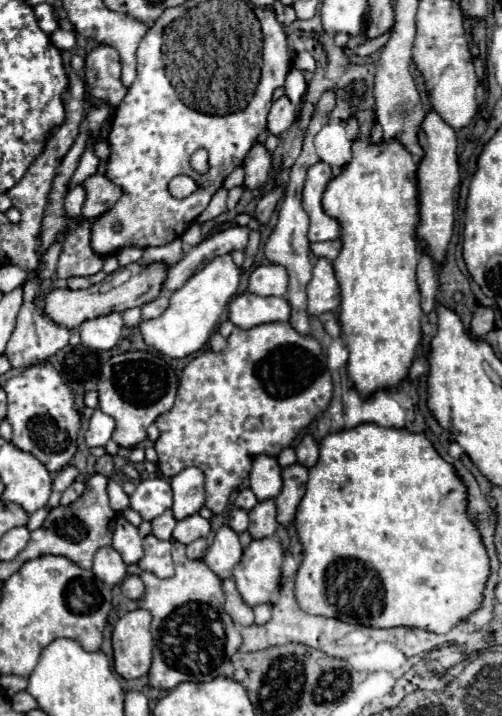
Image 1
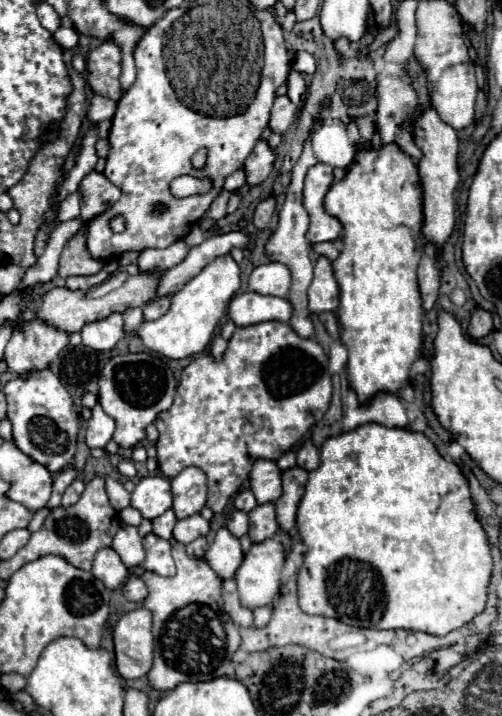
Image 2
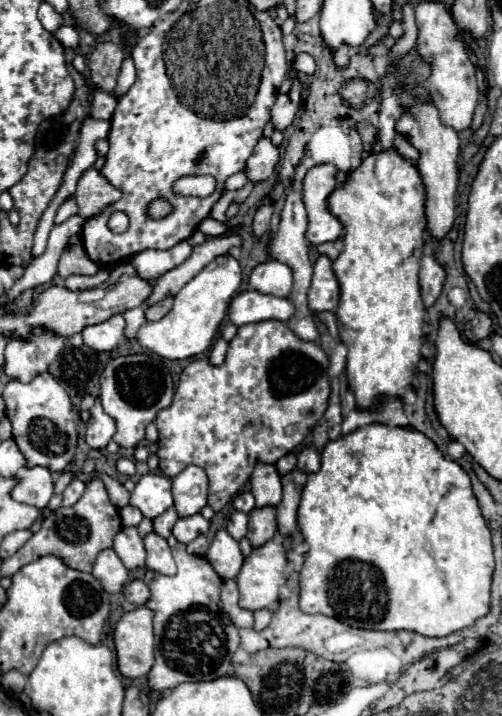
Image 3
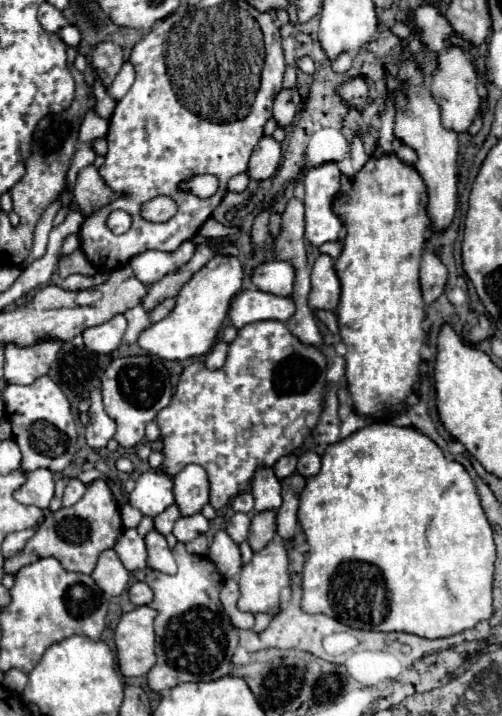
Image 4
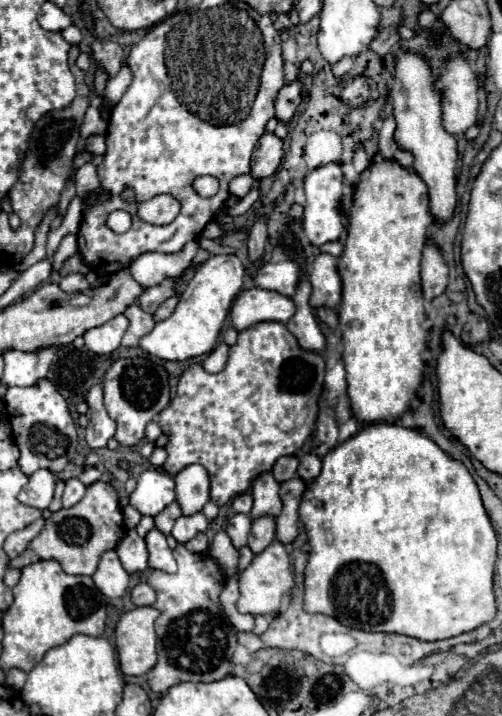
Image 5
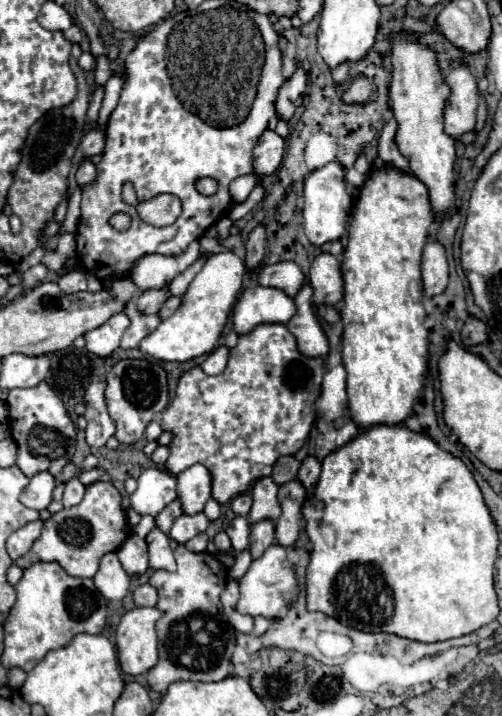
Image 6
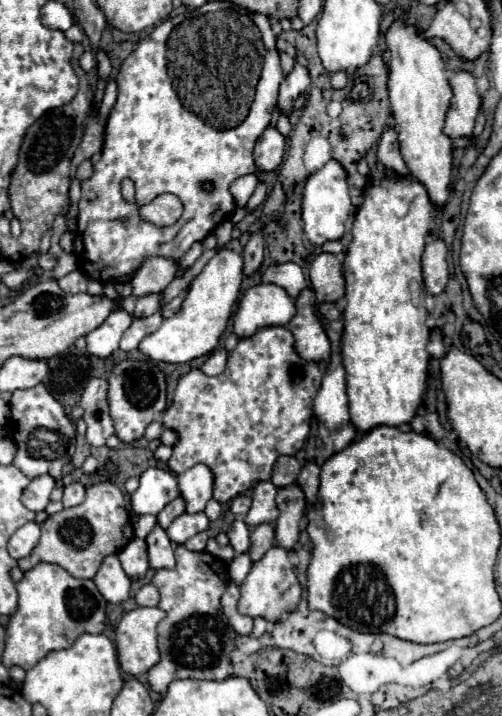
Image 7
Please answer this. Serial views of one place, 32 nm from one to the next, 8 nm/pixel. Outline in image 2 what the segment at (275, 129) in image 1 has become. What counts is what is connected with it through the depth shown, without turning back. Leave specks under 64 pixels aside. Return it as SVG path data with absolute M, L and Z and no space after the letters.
M278 96L274 106L272 106L272 112L270 112L270 128L274 132L286 132L288 126L294 122L296 118L296 106L290 102L288 96Z

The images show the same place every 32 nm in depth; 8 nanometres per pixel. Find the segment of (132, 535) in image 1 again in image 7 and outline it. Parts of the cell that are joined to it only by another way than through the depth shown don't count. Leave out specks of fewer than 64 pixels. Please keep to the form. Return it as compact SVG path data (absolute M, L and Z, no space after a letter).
M134 538L128 546L124 546L118 552L120 564L124 568L124 572L128 574L130 580L140 580L146 576L148 572L148 552L146 552L146 542L140 538Z

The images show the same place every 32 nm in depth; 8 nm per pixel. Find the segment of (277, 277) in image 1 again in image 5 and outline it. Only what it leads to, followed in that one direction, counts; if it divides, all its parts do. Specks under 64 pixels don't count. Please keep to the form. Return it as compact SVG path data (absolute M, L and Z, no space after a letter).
M292 260L262 264L256 272L256 286L266 290L276 290L284 296L294 296L300 282L300 268Z

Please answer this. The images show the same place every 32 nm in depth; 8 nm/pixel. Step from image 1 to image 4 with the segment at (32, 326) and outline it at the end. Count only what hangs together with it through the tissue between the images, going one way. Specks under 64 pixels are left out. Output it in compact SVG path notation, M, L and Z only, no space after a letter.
M50 340L42 342L30 348L18 348L14 344L8 344L4 356L4 380L8 384L32 384L36 378L44 376L54 362L62 342Z

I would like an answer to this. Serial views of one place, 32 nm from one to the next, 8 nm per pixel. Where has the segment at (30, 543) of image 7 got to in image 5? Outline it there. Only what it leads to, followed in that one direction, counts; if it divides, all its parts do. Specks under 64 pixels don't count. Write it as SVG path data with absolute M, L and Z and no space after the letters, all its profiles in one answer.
M40 518L40 520L36 520L34 524L30 524L28 528L22 528L22 530L18 530L18 532L12 532L12 534L6 538L6 542L4 542L6 554L8 554L10 558L20 556L20 554L28 548L28 544L32 542L32 538L36 538L36 536L40 534L42 526L44 526L44 520Z

